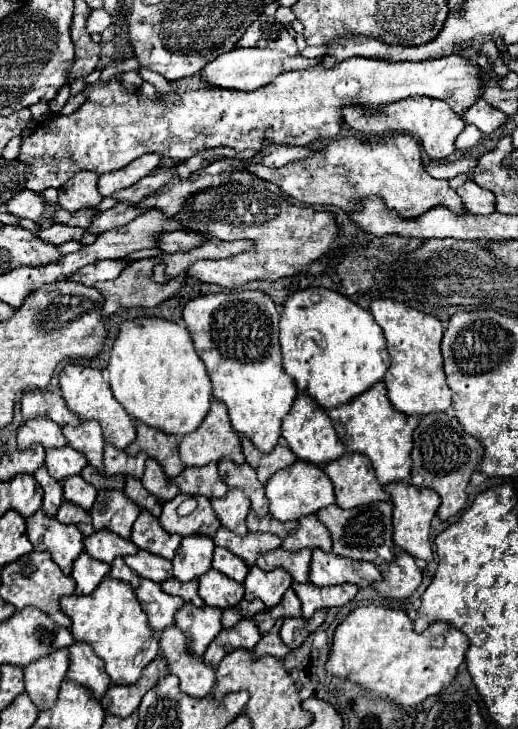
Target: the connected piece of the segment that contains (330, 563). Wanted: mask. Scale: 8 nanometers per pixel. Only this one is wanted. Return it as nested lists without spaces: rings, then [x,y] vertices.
[[[314,549],[308,579],[310,583],[318,587],[342,585],[342,583],[354,583],[358,587],[368,587],[380,581],[380,571],[374,563],[360,563],[354,559],[340,557],[336,553]]]

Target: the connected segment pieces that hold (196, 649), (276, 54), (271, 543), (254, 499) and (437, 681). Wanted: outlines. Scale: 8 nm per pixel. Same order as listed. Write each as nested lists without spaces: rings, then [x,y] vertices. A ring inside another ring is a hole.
[[[190,603],[182,605],[176,613],[176,625],[188,637],[188,647],[194,655],[202,657],[212,639],[222,631],[222,609],[218,607],[194,607]]]
[[[232,49],[224,55],[218,55],[212,63],[208,63],[208,67],[202,69],[202,79],[206,83],[224,87],[224,89],[238,89],[238,91],[256,91],[264,85],[268,85],[274,77],[278,77],[284,71],[292,71],[292,69],[308,69],[316,65],[316,59],[306,59],[302,55],[286,55],[282,51],[272,51],[272,49]]]
[[[220,527],[218,533],[214,535],[214,543],[218,543],[218,547],[230,549],[234,555],[242,557],[252,567],[262,551],[280,547],[282,539],[272,533],[250,533],[250,531],[246,535],[236,535],[230,529]]]
[[[224,457],[218,463],[218,471],[220,471],[222,481],[228,487],[238,487],[248,495],[248,499],[252,503],[252,509],[260,517],[268,515],[268,499],[266,499],[266,493],[264,493],[264,485],[258,481],[256,471],[252,471],[252,467],[248,463],[238,465],[232,459]]]
[[[366,605],[354,609],[336,627],[326,671],[346,677],[378,695],[386,695],[402,707],[414,707],[452,683],[468,645],[468,637],[444,621],[436,621],[426,631],[416,633],[404,611]]]

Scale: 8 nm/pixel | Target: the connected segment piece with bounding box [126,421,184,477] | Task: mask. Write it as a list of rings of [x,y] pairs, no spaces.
[[[136,423],[136,439],[128,445],[126,453],[136,455],[144,451],[148,457],[156,459],[168,477],[178,475],[184,465],[178,457],[178,439],[174,435],[166,435],[160,429],[152,429],[146,423]]]

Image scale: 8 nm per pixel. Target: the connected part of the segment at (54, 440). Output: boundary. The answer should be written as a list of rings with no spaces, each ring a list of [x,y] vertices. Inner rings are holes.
[[[38,415],[38,417],[24,421],[16,431],[16,441],[18,441],[18,449],[28,449],[34,443],[44,445],[46,449],[68,445],[60,427],[44,415]]]

